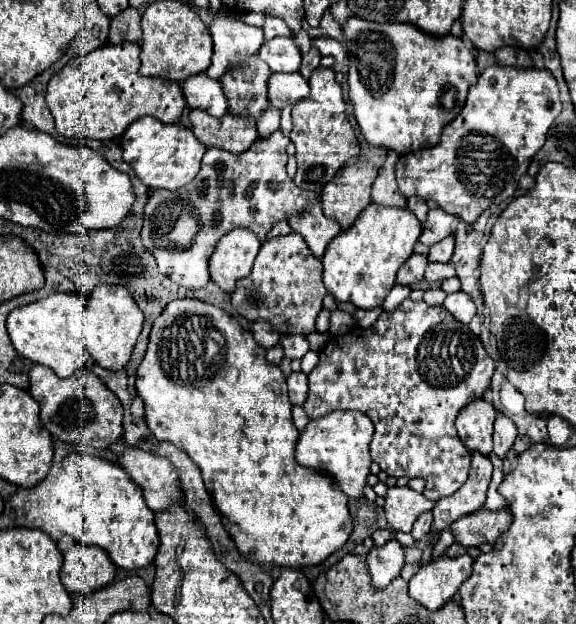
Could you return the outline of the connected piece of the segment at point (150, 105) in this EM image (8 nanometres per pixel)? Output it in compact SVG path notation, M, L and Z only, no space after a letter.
M102 45L78 61L68 63L48 83L46 105L56 121L56 131L64 137L82 139L114 139L120 137L130 123L144 115L152 115L162 123L178 123L186 107L182 89L170 79L152 79L138 73L140 45Z

